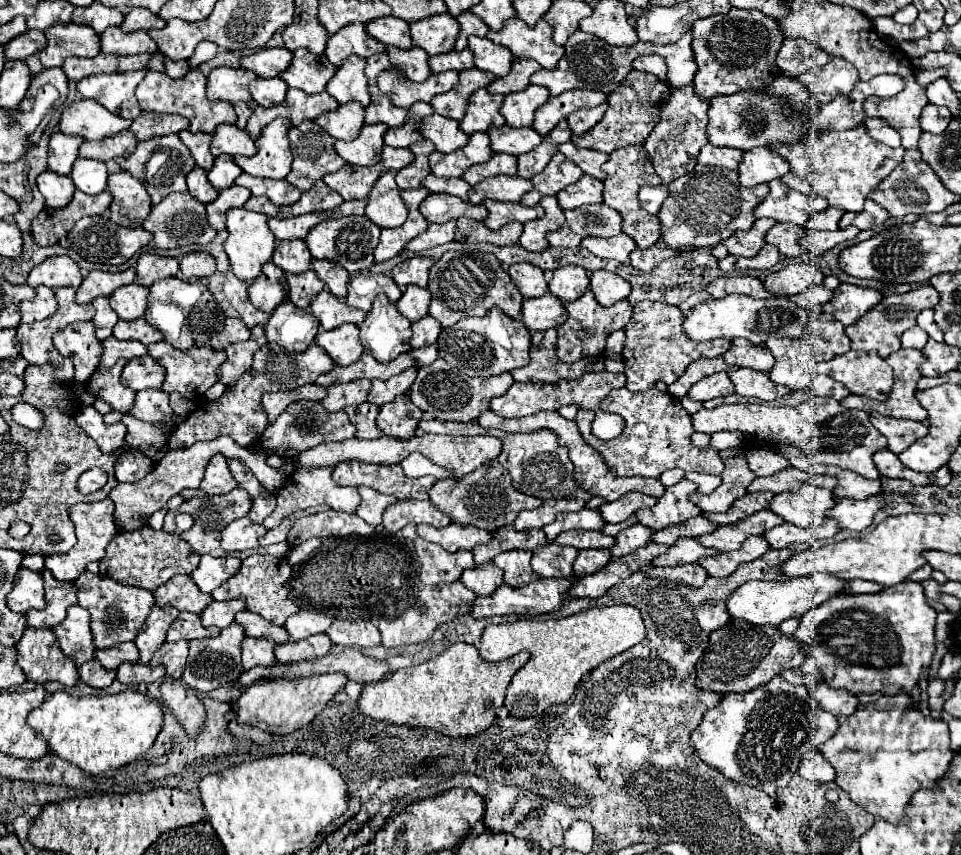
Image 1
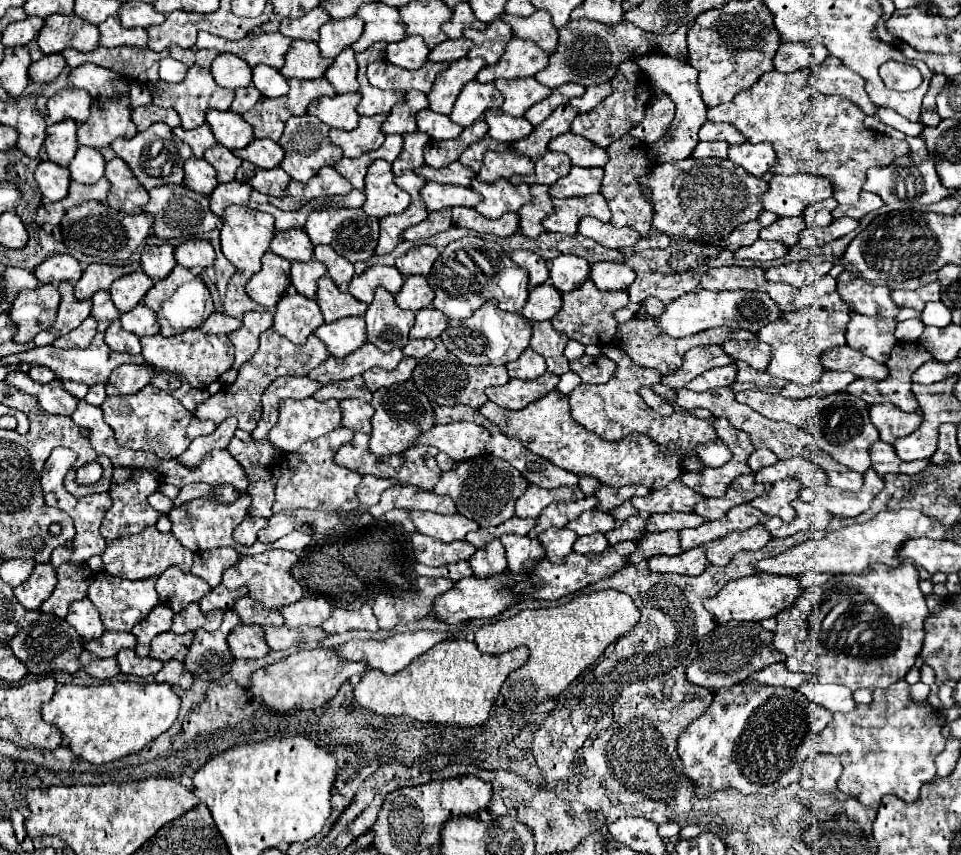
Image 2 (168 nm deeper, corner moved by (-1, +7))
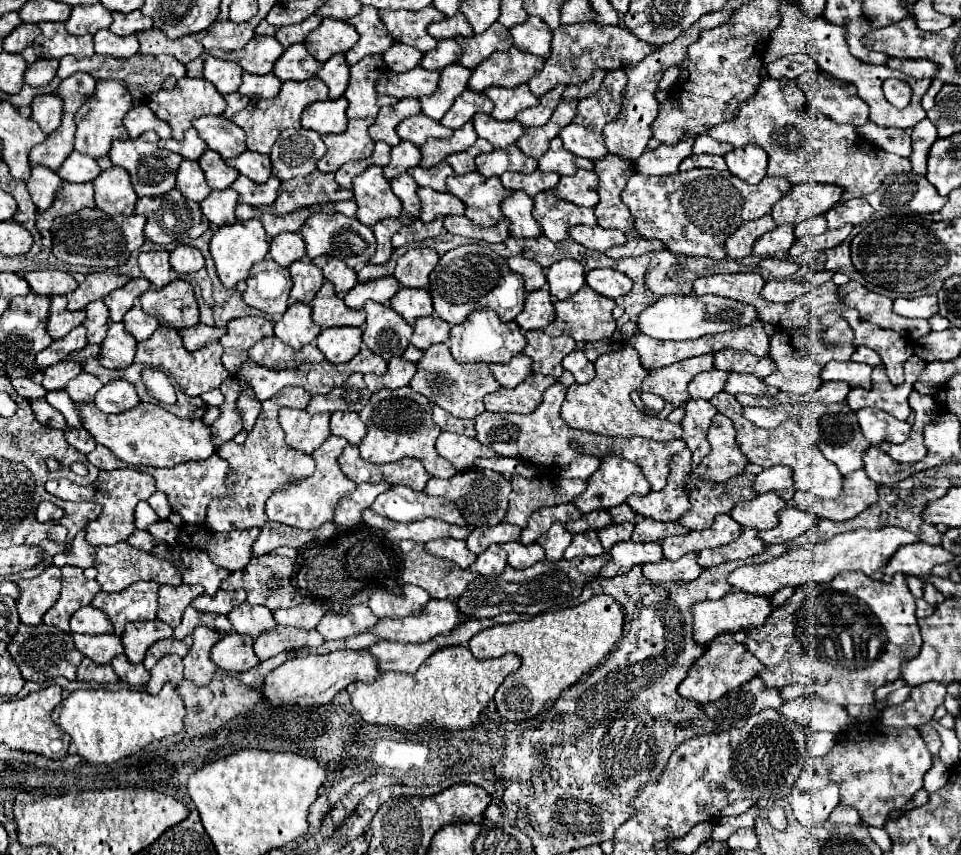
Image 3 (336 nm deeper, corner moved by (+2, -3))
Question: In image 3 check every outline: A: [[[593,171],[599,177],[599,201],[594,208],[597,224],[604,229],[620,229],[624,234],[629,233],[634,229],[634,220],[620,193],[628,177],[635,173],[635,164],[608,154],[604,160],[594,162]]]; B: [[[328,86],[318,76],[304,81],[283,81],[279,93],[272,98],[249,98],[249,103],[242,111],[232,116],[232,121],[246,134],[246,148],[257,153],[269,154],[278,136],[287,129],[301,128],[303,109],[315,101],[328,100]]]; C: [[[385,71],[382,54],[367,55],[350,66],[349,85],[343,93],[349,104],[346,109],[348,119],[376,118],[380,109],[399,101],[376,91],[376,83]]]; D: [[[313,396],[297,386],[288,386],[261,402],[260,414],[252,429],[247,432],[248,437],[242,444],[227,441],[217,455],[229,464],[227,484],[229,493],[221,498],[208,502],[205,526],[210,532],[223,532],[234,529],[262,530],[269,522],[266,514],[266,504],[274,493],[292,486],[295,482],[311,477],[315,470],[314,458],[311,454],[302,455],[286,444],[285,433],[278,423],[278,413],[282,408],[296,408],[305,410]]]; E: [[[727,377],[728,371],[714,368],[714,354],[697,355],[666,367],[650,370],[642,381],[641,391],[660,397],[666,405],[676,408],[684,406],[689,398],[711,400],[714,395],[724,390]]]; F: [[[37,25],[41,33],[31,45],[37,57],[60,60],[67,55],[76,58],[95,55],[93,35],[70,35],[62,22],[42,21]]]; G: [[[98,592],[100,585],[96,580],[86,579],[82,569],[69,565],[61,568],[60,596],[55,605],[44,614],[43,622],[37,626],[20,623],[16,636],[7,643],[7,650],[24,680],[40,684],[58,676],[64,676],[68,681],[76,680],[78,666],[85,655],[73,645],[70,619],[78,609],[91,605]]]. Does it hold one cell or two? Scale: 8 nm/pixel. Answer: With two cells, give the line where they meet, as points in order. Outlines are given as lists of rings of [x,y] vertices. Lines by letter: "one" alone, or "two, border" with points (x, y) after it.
A: one
B: one
C: one
D: one
E: two, border (714, 369), (709, 368), (700, 372), (688, 384), (686, 390), (689, 397)
F: one
G: two, border (42, 622), (61, 628), (70, 634)

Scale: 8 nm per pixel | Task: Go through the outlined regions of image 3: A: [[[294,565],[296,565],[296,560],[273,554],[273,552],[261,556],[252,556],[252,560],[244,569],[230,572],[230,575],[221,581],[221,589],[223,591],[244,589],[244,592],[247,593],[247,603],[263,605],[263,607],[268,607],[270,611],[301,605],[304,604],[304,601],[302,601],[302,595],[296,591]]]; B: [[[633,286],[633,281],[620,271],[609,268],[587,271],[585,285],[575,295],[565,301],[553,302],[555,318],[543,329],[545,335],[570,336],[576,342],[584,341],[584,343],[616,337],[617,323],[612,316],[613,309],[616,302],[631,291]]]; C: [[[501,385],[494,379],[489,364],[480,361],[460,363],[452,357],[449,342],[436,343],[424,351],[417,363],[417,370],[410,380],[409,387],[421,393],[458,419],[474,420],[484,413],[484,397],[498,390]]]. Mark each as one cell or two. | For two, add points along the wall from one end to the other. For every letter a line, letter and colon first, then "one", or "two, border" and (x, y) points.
A: one
B: two, border (585, 285), (587, 284), (603, 296), (617, 301)
C: one

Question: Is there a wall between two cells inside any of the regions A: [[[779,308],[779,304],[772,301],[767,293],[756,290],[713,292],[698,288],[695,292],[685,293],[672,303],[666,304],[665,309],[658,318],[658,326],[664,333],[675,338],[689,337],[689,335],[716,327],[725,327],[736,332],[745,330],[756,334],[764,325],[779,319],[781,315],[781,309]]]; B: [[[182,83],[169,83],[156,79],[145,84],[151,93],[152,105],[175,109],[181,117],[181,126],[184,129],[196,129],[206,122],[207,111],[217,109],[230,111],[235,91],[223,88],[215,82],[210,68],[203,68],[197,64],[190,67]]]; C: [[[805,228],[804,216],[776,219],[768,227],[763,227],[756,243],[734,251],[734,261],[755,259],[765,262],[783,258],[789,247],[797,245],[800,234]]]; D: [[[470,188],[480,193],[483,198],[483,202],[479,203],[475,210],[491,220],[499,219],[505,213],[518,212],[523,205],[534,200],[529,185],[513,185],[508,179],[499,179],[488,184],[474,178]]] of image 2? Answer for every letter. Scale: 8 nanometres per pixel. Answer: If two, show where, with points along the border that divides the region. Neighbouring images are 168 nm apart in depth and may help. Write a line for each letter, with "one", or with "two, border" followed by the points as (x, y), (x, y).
A: one
B: one
C: two, border (759, 238), (779, 240), (787, 248)
D: one

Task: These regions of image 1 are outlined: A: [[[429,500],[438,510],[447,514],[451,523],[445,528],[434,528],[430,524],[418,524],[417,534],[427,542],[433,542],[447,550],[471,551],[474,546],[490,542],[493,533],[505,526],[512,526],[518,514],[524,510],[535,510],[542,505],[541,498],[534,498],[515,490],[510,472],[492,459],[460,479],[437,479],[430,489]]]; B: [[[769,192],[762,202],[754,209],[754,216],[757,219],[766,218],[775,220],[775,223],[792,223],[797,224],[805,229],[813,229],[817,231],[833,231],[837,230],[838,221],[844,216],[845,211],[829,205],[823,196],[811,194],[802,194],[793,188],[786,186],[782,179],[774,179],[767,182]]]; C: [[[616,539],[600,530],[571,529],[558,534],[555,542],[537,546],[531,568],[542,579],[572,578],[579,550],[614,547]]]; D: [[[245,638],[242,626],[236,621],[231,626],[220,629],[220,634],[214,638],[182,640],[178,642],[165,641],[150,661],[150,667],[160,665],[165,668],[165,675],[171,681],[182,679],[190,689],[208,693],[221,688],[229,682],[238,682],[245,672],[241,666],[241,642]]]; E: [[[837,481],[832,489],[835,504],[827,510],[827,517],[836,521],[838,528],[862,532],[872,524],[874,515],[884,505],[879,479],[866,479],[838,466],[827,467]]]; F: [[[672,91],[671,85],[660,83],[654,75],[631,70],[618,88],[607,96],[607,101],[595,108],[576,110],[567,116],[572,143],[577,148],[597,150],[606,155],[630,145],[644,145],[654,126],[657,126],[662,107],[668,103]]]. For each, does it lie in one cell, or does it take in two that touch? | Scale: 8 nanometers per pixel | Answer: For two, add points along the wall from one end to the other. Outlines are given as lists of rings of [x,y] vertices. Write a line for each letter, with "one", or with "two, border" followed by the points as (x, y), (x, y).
A: two, border (451, 523), (475, 525), (492, 533)
B: two, border (829, 205), (814, 213), (807, 220), (805, 227)
C: two, border (555, 542), (560, 545), (572, 545), (578, 551)
D: two, border (189, 641), (186, 660), (181, 678)
E: two, border (880, 493), (878, 492), (862, 499), (850, 497), (837, 497), (835, 499)
F: two, border (608, 100), (608, 106), (603, 116), (596, 123), (580, 135), (572, 135)

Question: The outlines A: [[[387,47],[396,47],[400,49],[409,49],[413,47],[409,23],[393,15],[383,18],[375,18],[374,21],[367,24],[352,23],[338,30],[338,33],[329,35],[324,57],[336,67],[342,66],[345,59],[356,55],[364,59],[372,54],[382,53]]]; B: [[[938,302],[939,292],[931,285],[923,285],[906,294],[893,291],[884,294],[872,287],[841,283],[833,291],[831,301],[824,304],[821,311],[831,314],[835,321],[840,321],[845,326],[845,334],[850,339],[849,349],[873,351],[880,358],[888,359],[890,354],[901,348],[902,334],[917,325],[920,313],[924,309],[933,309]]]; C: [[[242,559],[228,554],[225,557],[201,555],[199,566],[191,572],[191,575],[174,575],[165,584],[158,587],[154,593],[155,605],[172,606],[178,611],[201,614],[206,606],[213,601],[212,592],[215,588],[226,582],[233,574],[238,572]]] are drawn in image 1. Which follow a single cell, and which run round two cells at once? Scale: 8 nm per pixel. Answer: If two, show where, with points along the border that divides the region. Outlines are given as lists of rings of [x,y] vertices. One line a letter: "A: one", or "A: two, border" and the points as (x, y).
A: two, border (365, 25), (366, 32), (370, 36), (387, 46)
B: two, border (884, 294), (875, 306), (857, 321), (845, 327)
C: two, border (191, 575), (195, 585), (203, 593), (210, 595)

